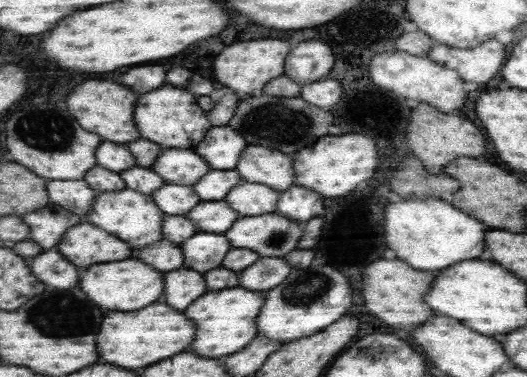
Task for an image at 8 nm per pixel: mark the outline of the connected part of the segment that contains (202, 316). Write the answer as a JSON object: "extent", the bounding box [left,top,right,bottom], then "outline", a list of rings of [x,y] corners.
{"extent":[187,288,263,358],"outline":[[[227,288],[219,292],[207,292],[187,308],[187,318],[195,324],[195,344],[191,344],[191,352],[203,358],[221,358],[227,354],[239,352],[247,346],[257,334],[255,318],[261,310],[263,296],[245,288]]]}

